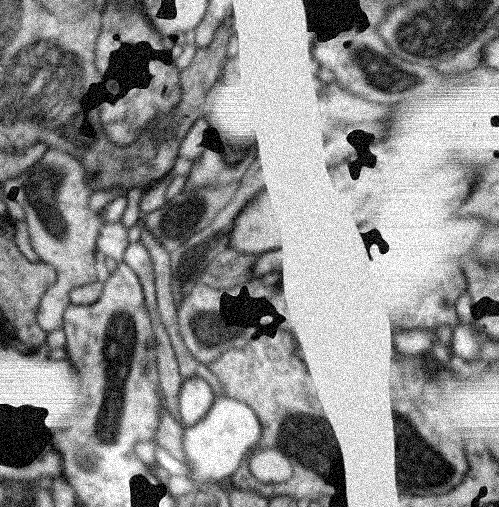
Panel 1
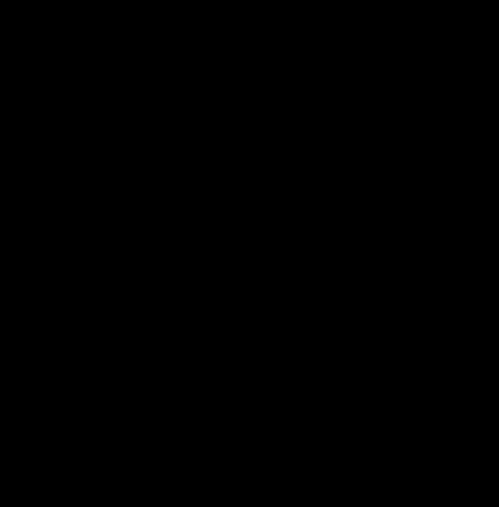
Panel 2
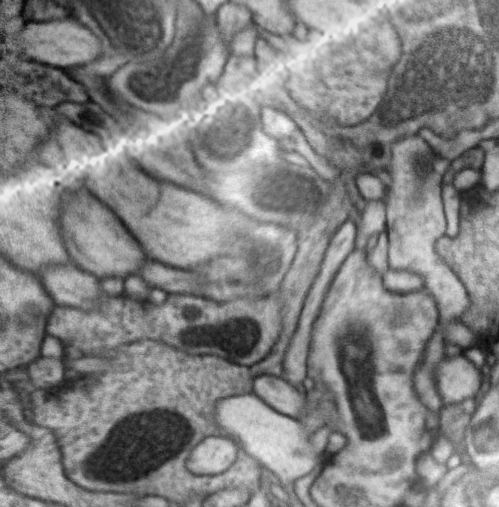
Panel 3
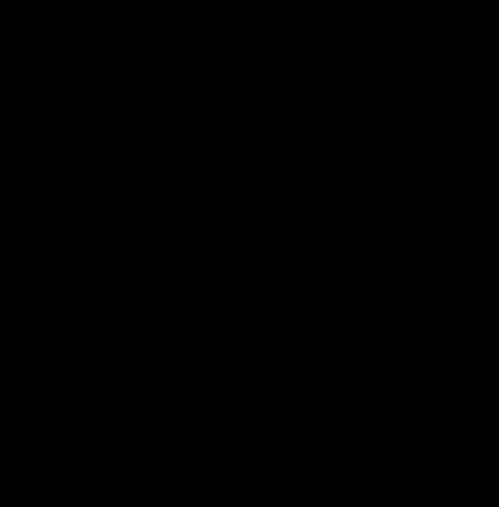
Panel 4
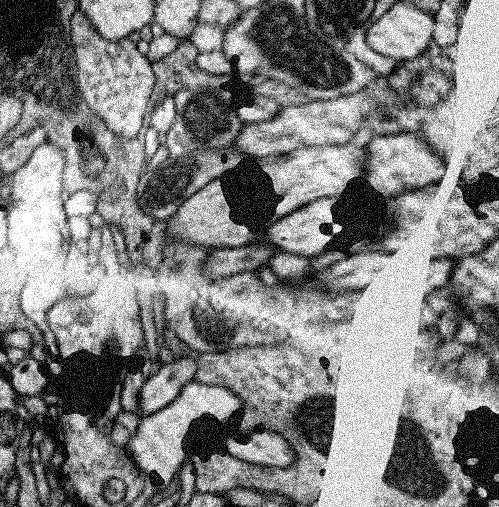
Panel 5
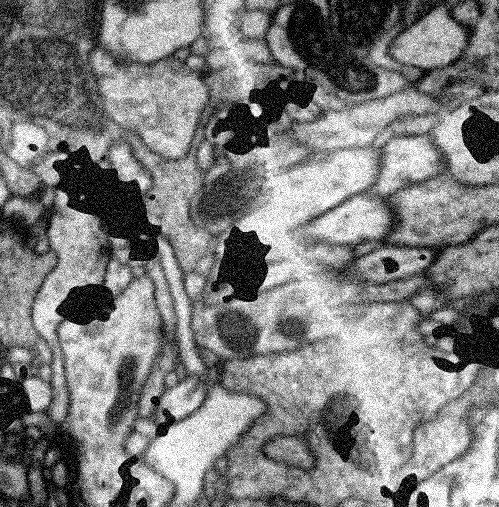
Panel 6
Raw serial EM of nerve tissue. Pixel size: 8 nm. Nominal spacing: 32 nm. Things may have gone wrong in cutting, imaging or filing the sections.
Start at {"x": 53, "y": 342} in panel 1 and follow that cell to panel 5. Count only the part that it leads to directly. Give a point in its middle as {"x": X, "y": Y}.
{"x": 23, "y": 339}

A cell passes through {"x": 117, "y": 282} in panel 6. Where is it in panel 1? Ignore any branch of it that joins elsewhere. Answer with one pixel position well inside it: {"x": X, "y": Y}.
{"x": 103, "y": 274}

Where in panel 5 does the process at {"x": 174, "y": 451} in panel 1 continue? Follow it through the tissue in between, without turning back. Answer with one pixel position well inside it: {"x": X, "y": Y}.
{"x": 131, "y": 389}

